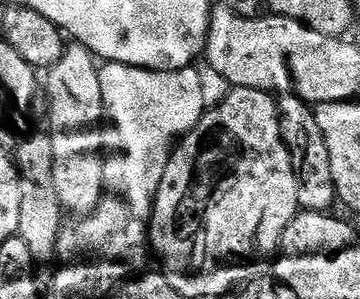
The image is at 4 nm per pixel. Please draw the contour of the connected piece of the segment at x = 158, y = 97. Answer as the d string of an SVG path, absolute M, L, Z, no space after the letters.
M105 62L99 72L107 119L103 130L105 189L110 195L121 198L141 218L148 219L153 212L159 184L163 184L163 172L167 172L169 155L178 141L189 134L191 128L195 128L195 124L199 124L199 120L205 115L200 74L193 66L177 70L147 70L118 62Z

